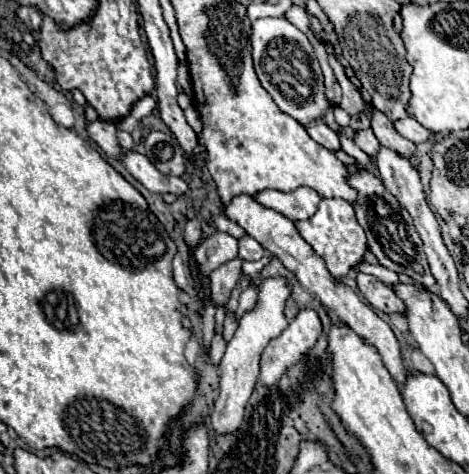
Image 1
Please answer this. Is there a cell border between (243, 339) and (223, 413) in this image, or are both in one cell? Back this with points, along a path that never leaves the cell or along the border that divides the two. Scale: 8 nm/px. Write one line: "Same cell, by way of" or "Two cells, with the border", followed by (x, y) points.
Same cell, by way of (238, 386), (226, 412)

